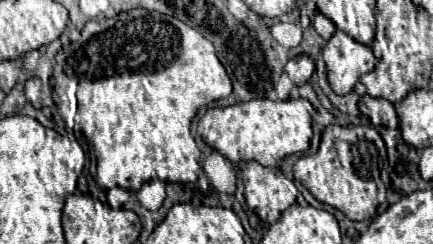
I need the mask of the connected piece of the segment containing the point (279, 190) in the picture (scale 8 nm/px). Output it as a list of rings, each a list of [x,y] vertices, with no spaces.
[[[246,162],[240,174],[246,188],[244,196],[248,208],[254,210],[266,224],[274,224],[280,214],[296,202],[298,190],[280,168],[266,168],[258,162]]]

